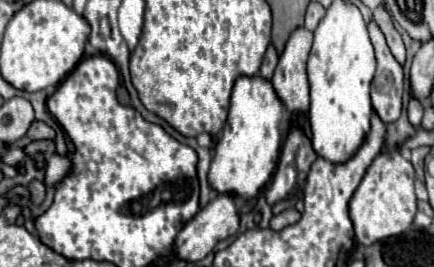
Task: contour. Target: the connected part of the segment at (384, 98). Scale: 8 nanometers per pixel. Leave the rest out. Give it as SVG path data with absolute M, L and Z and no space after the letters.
M372 19L368 23L370 39L376 53L376 75L372 81L372 107L378 111L384 123L392 123L402 113L402 93L404 93L404 73L402 65L390 53L384 33Z

